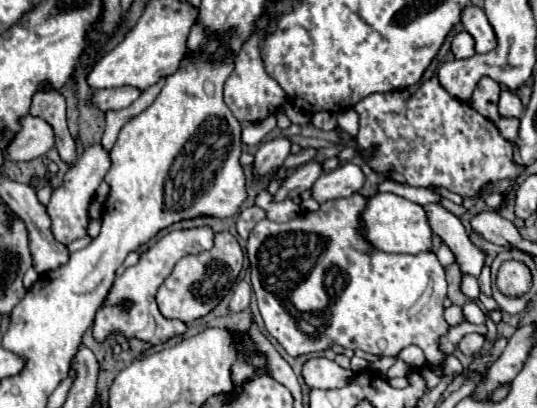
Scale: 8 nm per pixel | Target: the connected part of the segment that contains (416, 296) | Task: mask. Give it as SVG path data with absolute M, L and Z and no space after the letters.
M356 192L348 198L324 202L318 212L300 212L284 224L264 218L254 226L246 250L252 270L252 288L266 330L290 356L326 350L332 344L350 350L360 348L380 356L398 356L402 348L414 344L426 354L430 370L436 376L444 376L442 362L446 354L440 350L440 338L450 330L442 306L446 298L444 268L434 252L386 254L372 250L368 242L358 236L360 210L364 210L364 202L366 196Z

